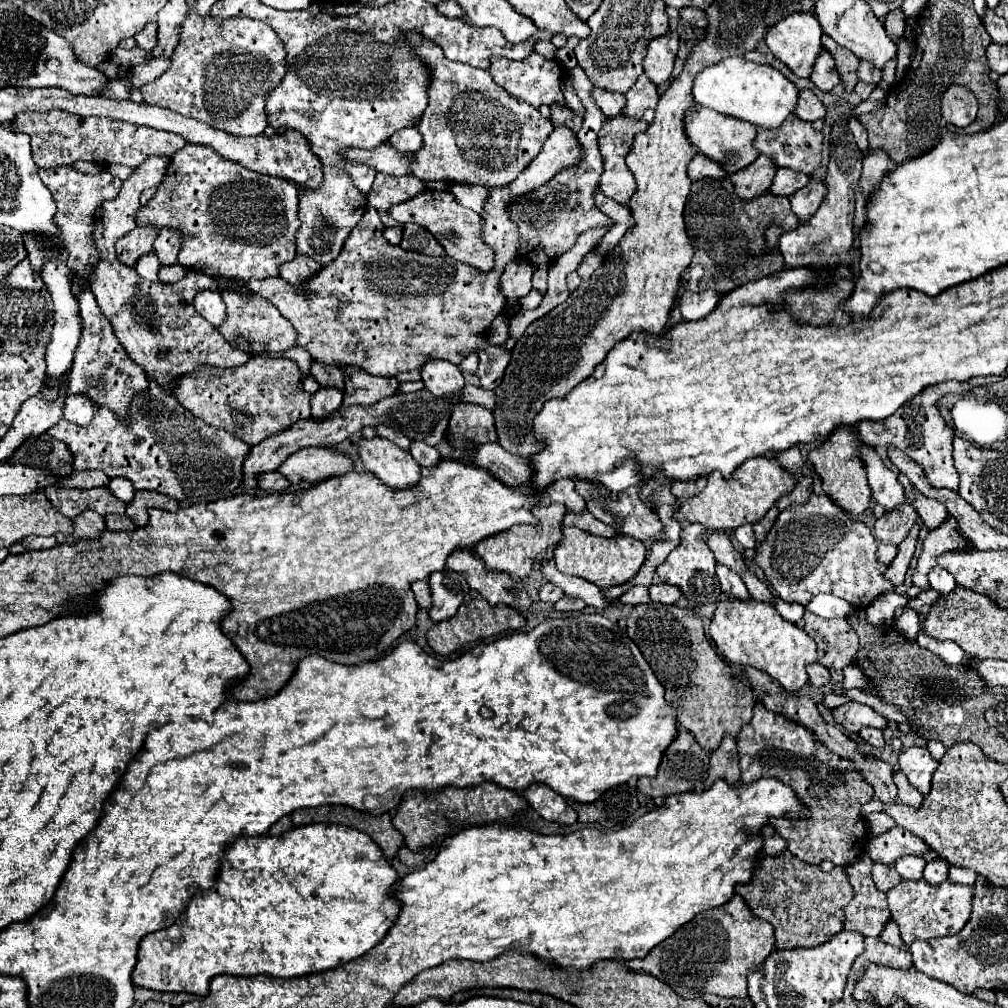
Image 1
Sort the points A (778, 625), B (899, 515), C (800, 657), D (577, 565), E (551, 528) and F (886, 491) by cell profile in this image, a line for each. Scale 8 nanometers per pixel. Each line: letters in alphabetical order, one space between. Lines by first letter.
A C
B
D
E
F

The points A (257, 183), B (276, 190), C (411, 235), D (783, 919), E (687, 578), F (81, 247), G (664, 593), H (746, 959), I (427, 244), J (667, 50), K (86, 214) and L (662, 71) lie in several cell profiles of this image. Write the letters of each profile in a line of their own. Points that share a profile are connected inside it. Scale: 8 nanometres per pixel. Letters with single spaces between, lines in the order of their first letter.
A B
C I
D
E
F K
G
H
J L

